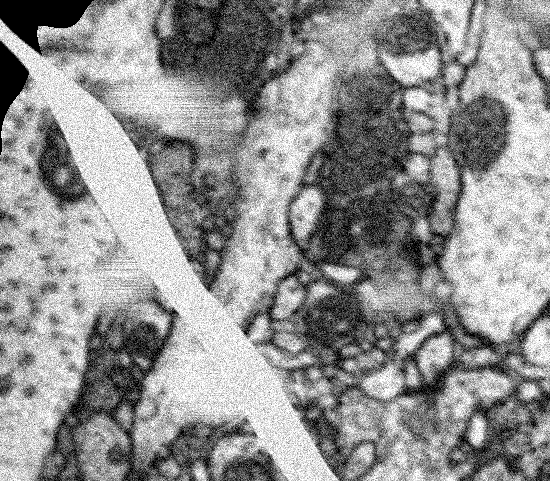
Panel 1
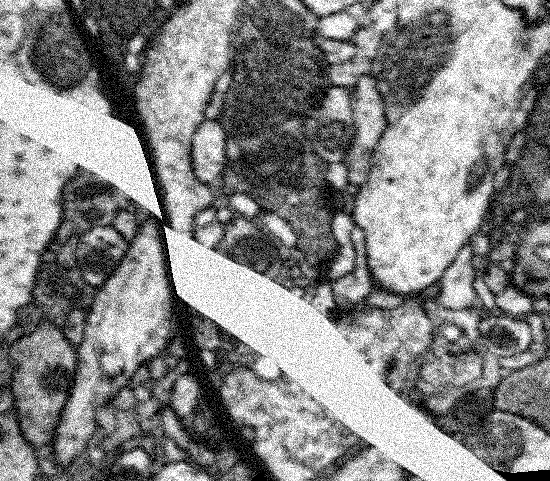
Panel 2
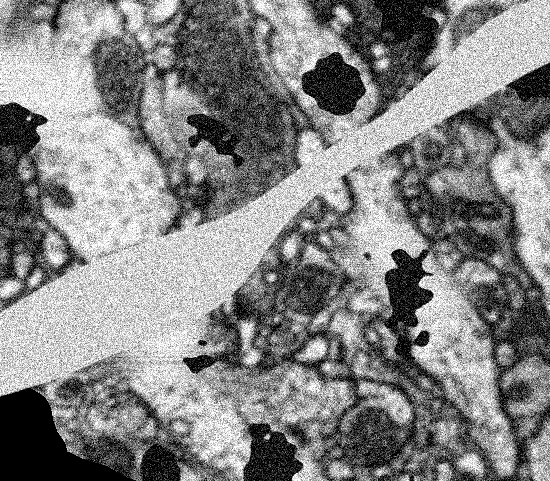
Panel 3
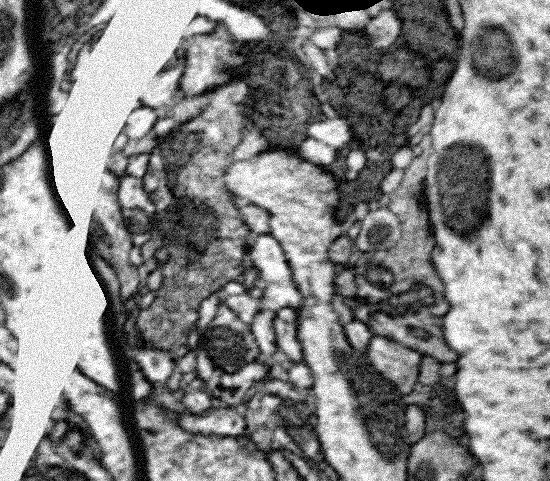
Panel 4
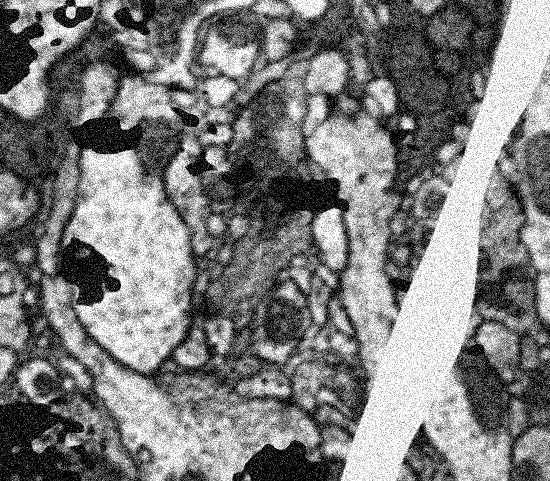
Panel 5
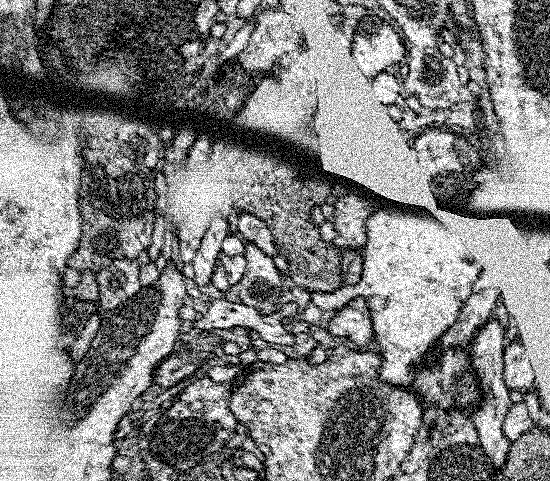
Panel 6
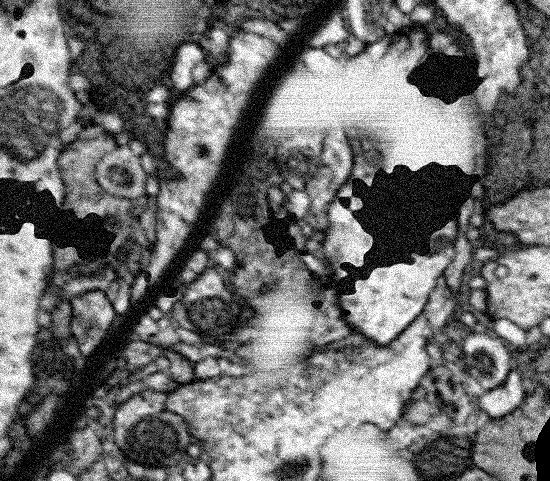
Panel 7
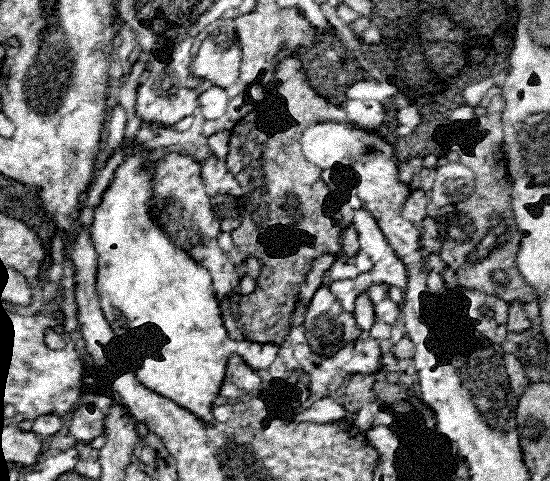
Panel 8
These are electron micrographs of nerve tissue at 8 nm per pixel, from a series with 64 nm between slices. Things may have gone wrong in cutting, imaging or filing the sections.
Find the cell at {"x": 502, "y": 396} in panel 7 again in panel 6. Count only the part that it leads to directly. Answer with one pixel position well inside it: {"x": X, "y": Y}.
{"x": 518, "y": 420}

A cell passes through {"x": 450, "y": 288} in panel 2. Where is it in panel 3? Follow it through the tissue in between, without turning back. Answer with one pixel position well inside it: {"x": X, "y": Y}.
{"x": 53, "y": 250}

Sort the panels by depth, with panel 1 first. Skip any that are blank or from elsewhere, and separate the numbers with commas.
1, 2, 3, 7, 5, 4, 8, 6

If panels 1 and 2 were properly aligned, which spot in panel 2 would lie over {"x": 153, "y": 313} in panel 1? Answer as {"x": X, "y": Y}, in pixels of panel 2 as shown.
{"x": 110, "y": 237}

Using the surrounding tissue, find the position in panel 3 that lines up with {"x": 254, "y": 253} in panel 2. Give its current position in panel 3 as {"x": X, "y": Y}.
{"x": 308, "y": 284}

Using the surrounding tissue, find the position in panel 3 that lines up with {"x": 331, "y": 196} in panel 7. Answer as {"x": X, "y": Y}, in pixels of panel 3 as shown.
{"x": 161, "y": 157}

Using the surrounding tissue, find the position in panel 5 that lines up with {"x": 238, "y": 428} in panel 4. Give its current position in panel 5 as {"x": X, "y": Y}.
{"x": 283, "y": 391}

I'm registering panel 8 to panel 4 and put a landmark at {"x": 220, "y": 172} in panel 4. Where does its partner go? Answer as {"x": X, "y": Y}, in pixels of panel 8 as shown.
{"x": 296, "y": 144}

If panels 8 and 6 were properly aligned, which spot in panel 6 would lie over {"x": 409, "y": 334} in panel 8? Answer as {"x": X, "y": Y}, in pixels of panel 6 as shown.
{"x": 185, "y": 301}

